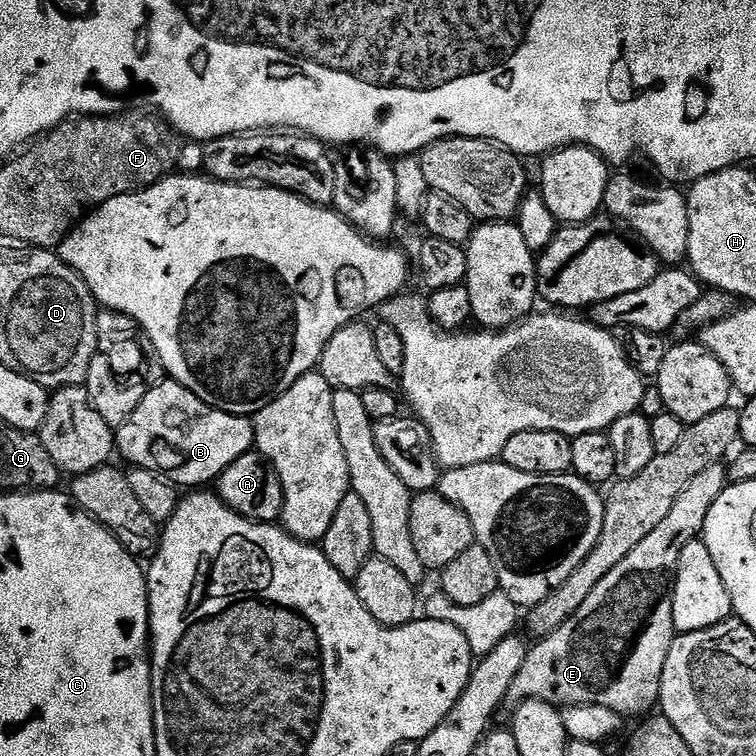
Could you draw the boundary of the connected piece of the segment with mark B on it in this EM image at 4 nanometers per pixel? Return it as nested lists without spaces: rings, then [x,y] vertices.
[[[171,378],[153,383],[145,391],[138,410],[115,433],[116,452],[129,460],[131,467],[157,472],[184,490],[211,485],[230,462],[253,451],[256,443],[256,425],[249,417],[211,408]]]

